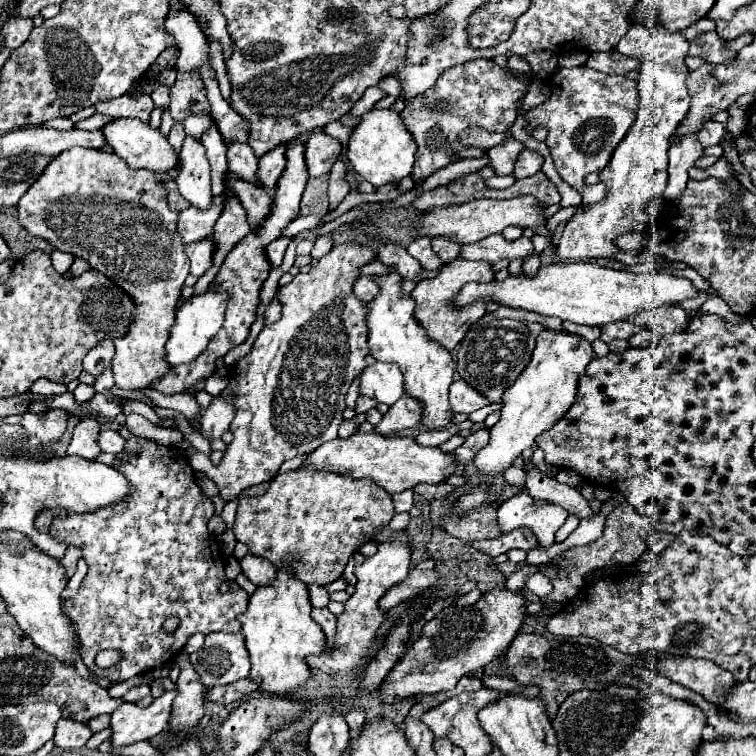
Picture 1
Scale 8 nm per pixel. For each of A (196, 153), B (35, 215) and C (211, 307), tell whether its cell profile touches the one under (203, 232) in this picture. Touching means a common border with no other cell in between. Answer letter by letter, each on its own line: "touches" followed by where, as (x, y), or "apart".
A: touches (203, 209)
B: touches (177, 230)
C: apart

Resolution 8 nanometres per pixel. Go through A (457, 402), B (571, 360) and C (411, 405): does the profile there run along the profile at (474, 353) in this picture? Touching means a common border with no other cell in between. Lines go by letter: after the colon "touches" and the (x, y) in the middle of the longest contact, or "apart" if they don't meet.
A: touches (475, 389)
B: touches (521, 372)
C: apart

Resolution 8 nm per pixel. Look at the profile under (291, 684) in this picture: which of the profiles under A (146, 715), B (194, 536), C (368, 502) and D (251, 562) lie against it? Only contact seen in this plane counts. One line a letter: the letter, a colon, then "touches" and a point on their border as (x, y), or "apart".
A: apart
B: touches (242, 613)
C: touches (294, 575)
D: touches (272, 583)

